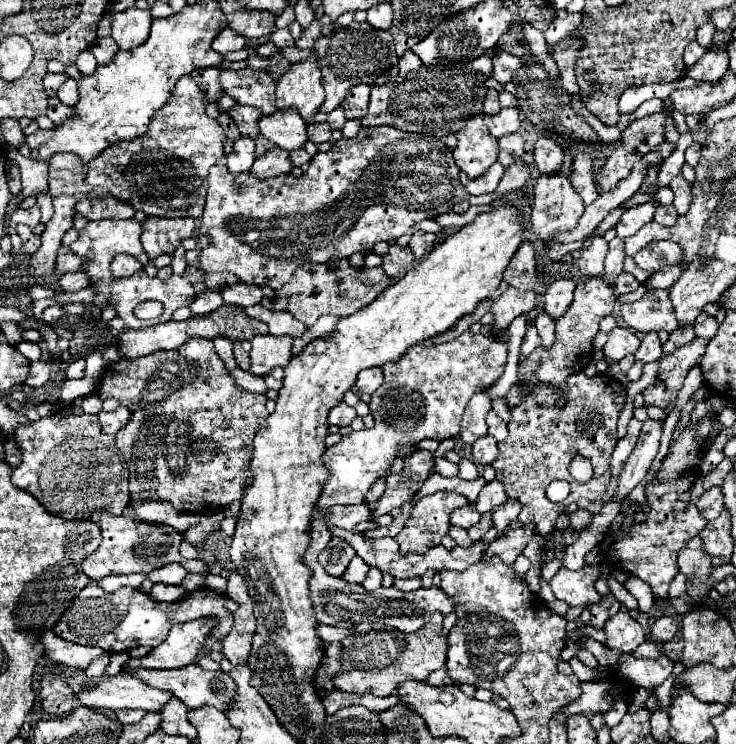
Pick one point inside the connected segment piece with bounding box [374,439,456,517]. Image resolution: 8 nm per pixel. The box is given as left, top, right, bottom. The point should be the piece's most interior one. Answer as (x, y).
(399, 488)

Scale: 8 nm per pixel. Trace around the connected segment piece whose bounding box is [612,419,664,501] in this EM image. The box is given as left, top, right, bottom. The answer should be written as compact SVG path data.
M656 419L644 421L640 439L638 439L632 455L628 457L622 473L620 473L618 493L612 497L612 501L622 501L646 477L646 473L648 473L648 469L658 453L658 447L660 447L662 423L664 421L656 421Z

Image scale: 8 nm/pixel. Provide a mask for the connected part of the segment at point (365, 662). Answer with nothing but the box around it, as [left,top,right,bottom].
[334,613,448,697]

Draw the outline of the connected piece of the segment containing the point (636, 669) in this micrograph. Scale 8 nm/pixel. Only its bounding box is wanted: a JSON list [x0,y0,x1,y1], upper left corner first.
[618,653,674,689]

